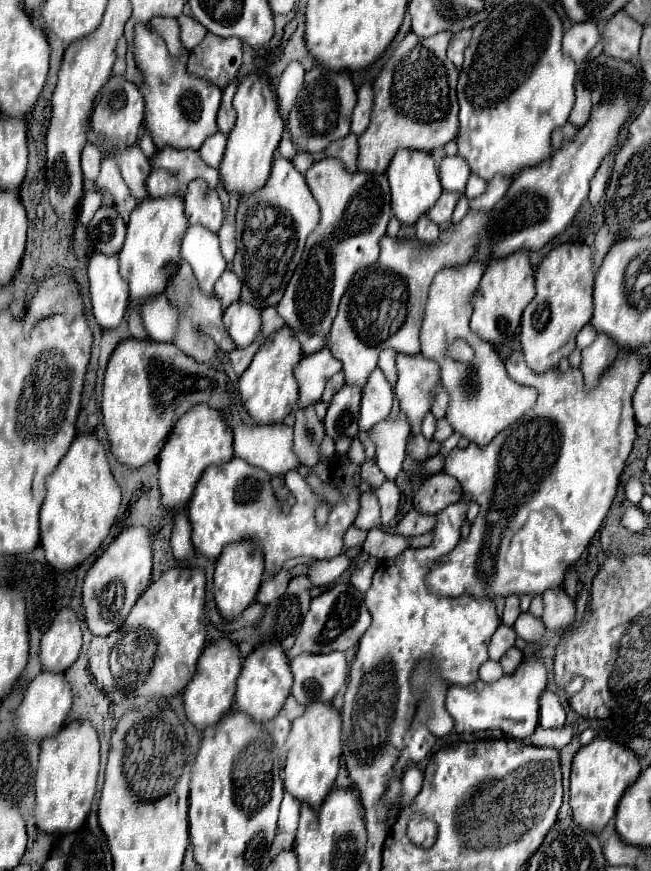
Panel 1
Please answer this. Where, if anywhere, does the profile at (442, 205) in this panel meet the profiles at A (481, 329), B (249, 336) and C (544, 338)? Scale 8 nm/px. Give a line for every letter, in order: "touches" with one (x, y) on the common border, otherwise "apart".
A: apart
B: apart
C: apart

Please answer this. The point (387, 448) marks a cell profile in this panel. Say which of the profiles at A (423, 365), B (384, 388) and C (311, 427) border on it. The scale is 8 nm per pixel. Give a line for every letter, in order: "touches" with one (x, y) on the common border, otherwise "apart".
A: touches (406, 421)
B: touches (379, 421)
C: apart

